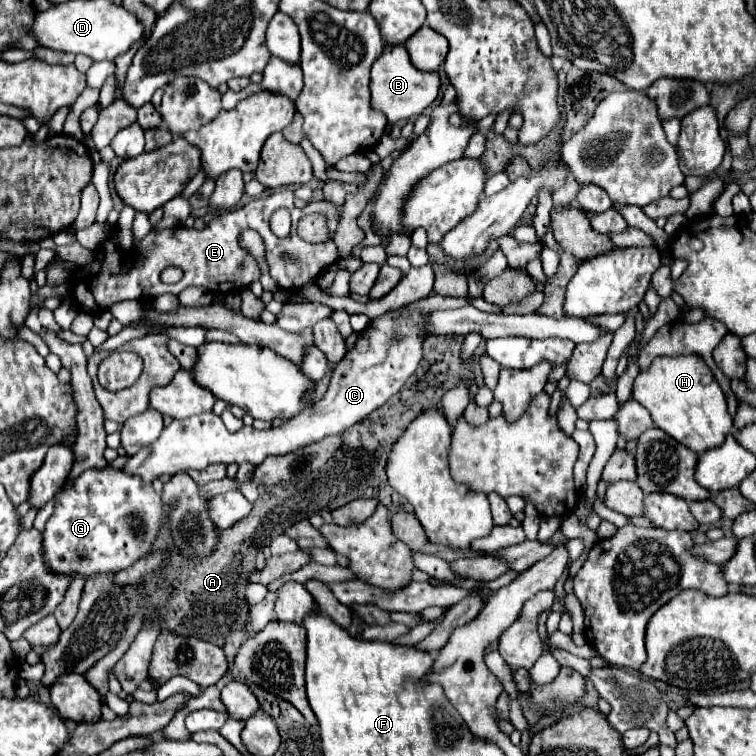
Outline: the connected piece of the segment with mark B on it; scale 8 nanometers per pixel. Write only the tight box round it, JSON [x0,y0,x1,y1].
[371,43,439,123]

